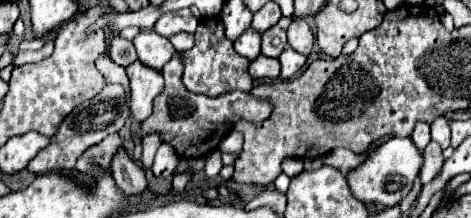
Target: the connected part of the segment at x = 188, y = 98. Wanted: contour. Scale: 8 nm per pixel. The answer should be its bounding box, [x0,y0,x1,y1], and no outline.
[141,53,273,159]

